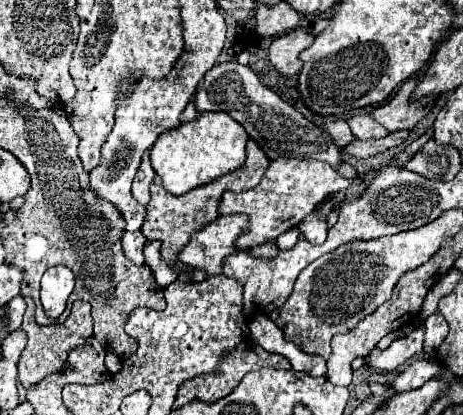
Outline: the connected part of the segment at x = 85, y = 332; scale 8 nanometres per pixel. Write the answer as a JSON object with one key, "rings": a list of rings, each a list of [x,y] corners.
{"rings":[[[24,296],[26,300],[26,312],[24,312],[24,320],[22,320],[22,330],[28,334],[28,346],[22,352],[22,358],[18,362],[18,380],[20,384],[28,390],[32,388],[36,382],[40,382],[44,376],[54,374],[54,372],[62,372],[66,366],[66,358],[68,352],[80,344],[84,344],[90,336],[92,336],[92,316],[90,316],[90,306],[88,302],[76,300],[74,302],[74,310],[70,312],[70,316],[66,318],[66,322],[62,324],[54,324],[54,326],[40,326],[34,320],[34,300],[30,296]]]}

